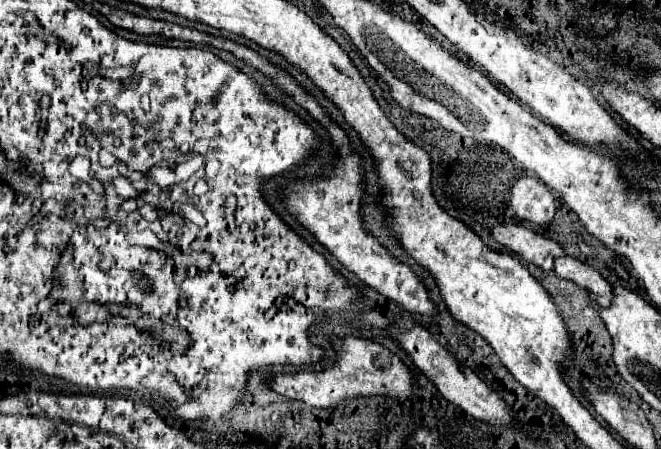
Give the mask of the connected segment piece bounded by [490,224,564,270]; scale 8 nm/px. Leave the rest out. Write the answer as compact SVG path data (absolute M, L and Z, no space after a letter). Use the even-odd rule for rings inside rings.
M496 224L490 236L494 242L506 246L526 262L540 266L542 270L552 270L554 258L564 254L564 250L554 240L536 234L524 224Z

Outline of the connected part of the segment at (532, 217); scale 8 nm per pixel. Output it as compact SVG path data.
M523 176L512 188L510 209L519 221L548 224L557 206L550 188L535 177Z

